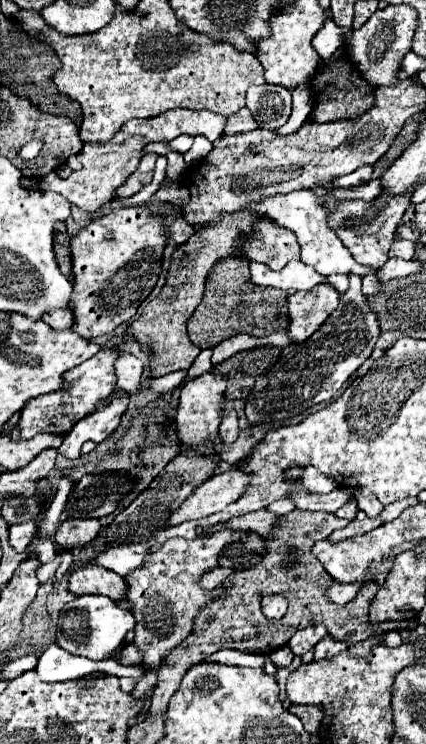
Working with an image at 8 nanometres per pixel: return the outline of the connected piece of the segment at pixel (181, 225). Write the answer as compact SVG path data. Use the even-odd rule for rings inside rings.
M182 217L174 219L174 221L168 225L168 239L170 239L174 245L182 245L184 241L190 239L192 233L194 233L194 227L190 227Z

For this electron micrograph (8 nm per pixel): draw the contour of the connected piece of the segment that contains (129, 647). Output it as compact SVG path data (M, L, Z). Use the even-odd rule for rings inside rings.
M124 641L112 659L118 659L122 665L136 665L142 659L142 653L132 645L132 641Z

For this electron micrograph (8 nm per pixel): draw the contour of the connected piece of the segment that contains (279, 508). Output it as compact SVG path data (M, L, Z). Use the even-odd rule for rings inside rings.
M284 497L284 499L280 499L280 501L274 501L274 503L270 503L270 507L268 507L268 511L278 513L278 515L286 515L286 513L290 513L292 509L294 509L294 501L290 501L288 497Z

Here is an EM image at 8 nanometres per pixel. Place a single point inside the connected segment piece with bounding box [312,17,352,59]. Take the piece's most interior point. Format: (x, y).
(330, 37)

